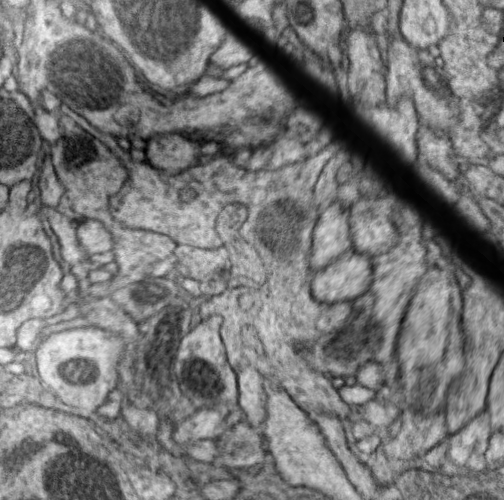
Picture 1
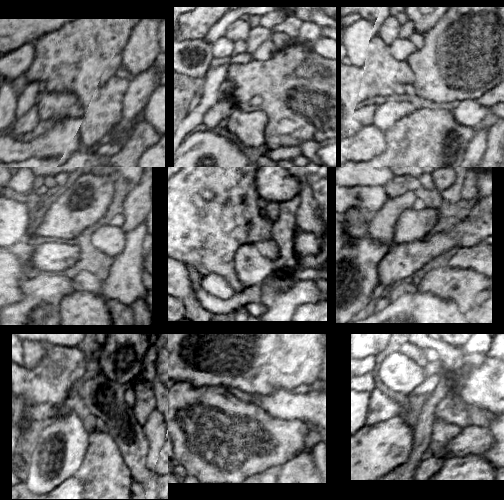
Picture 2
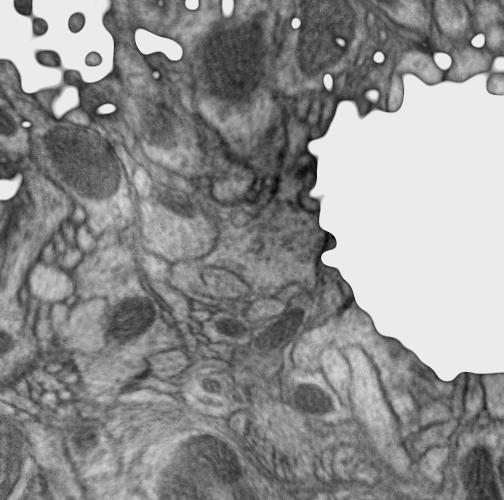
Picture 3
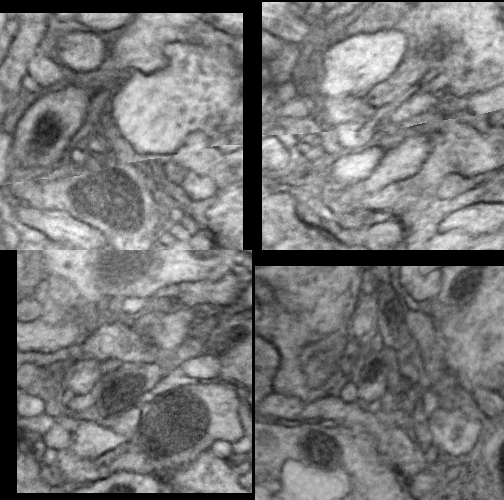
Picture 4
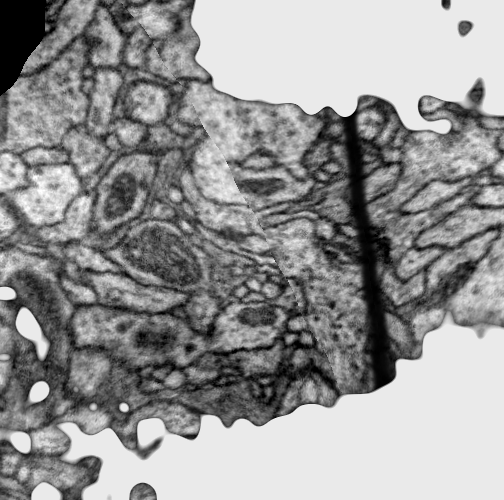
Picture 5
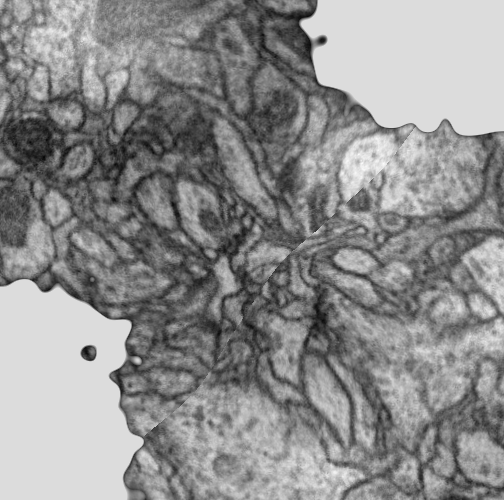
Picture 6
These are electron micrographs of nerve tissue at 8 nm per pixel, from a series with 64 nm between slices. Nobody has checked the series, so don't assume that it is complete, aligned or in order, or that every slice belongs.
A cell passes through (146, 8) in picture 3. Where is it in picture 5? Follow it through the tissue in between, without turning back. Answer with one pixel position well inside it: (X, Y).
(89, 370)

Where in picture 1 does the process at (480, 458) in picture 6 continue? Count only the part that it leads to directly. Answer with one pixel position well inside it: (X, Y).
(431, 326)

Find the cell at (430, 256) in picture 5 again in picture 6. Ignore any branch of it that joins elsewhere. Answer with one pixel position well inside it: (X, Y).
(286, 342)

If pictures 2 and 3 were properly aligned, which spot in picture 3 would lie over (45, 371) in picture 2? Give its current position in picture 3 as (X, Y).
(253, 394)

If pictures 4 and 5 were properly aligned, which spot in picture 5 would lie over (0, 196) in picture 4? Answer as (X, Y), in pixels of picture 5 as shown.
(48, 252)

